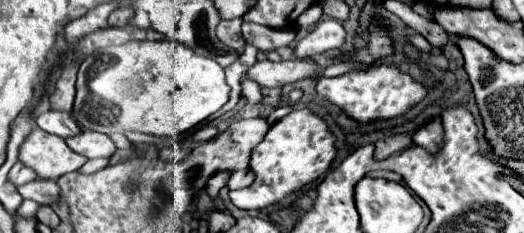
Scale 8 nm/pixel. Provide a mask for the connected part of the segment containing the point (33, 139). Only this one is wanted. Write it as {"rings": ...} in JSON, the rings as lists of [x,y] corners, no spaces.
{"rings":[[[35,128],[19,148],[19,160],[37,170],[39,178],[57,180],[67,172],[79,170],[87,158],[73,152],[63,138]]]}

